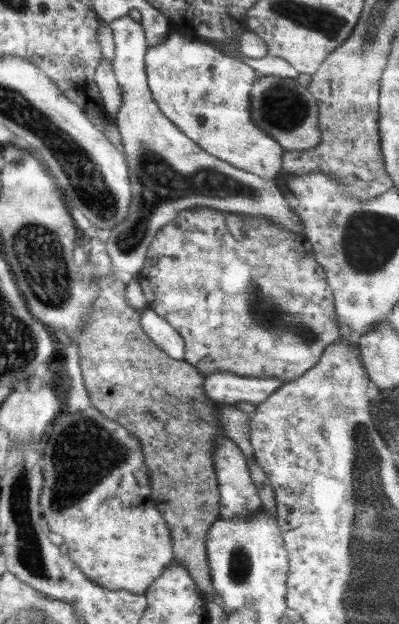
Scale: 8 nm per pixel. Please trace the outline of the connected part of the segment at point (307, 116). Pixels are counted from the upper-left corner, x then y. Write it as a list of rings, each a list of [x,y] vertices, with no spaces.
[[[266,75],[256,78],[250,90],[250,117],[285,151],[312,150],[320,144],[318,104],[307,87],[300,86],[297,79]]]

